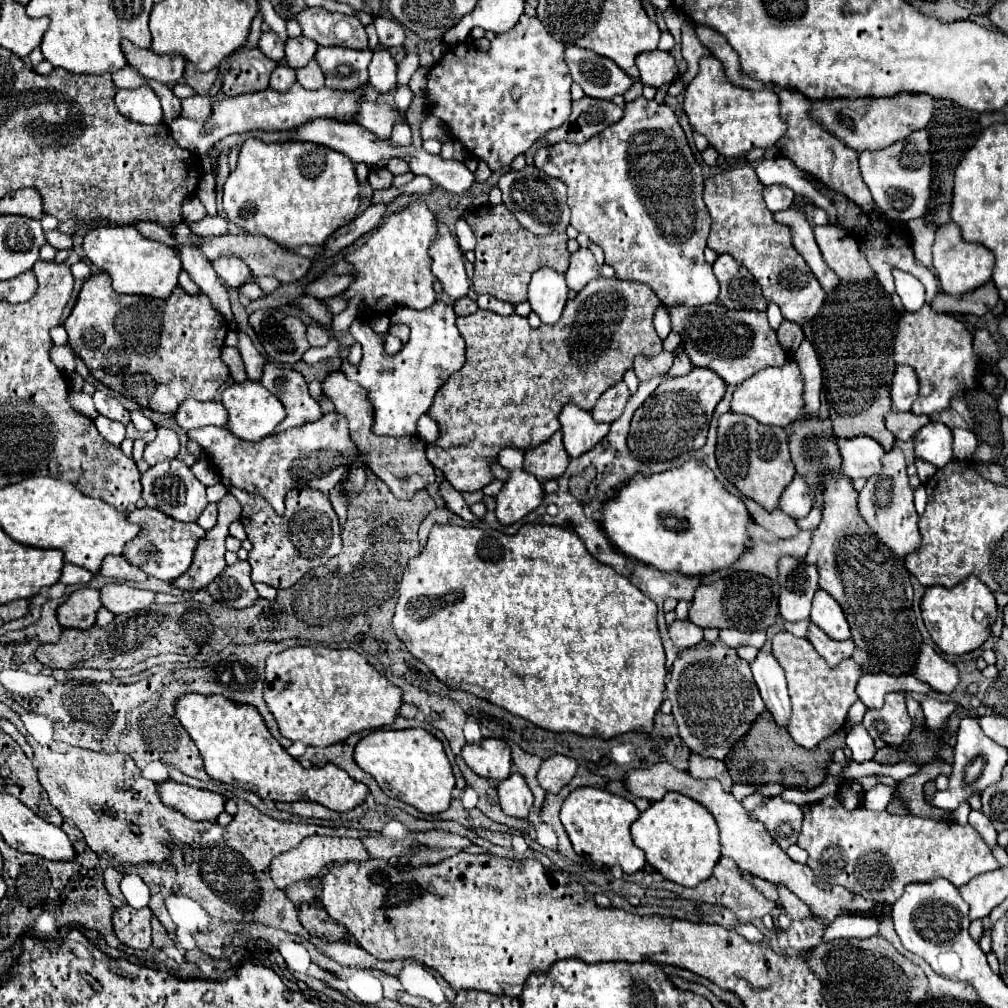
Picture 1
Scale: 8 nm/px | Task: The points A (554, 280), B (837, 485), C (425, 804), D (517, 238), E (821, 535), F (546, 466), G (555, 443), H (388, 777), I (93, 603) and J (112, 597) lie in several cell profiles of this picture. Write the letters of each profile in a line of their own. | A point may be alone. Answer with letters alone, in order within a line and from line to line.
A
B E
C H
D
F G
I
J

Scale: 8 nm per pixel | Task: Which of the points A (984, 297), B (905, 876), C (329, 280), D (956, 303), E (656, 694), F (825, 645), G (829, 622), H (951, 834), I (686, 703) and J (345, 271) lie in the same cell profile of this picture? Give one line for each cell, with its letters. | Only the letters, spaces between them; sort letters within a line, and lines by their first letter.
A D
B H
C J
E
F
G
I

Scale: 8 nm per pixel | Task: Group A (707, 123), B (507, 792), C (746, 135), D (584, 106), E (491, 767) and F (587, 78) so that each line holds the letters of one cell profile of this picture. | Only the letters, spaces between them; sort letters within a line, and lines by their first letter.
A C
B
D
E
F

